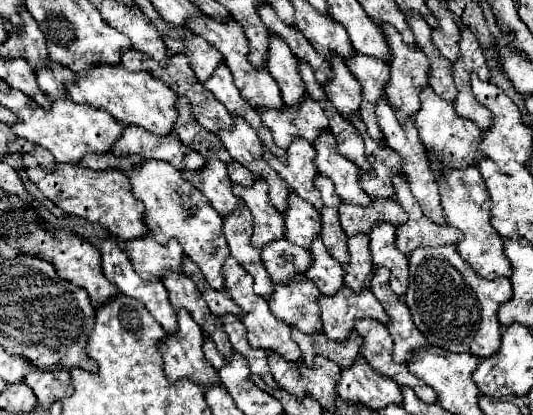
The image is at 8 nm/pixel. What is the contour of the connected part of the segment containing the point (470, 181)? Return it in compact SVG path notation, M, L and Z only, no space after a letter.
M431 163L433 173L437 175L443 211L449 221L449 225L457 227L465 239L457 243L457 251L471 267L475 267L475 273L483 279L497 279L497 277L511 277L511 265L507 263L507 257L503 255L503 237L491 227L491 197L485 189L485 181L477 167L469 167L465 171L445 171L441 173L435 163Z

